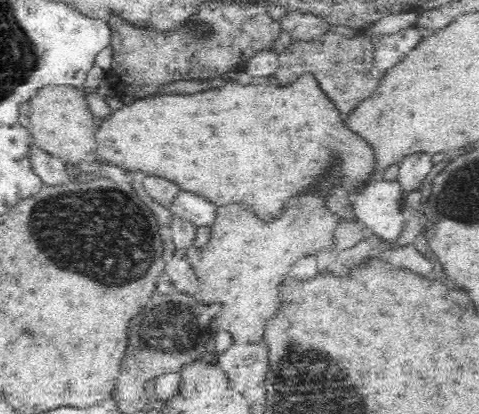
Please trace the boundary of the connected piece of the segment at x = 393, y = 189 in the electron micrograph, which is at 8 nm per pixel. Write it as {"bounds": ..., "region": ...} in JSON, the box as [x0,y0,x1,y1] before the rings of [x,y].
{"bounds":[352,176,405,246],"region":[[[384,176],[372,178],[372,182],[366,184],[364,190],[352,202],[352,210],[358,216],[356,220],[366,225],[372,236],[376,237],[377,242],[381,242],[385,246],[394,246],[395,242],[401,237],[405,225],[403,213],[405,197],[405,192],[398,176],[394,180],[384,179]]]}

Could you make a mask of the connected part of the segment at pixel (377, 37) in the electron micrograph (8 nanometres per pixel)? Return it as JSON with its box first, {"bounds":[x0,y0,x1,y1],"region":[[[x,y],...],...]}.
{"bounds":[369,24,427,80],"region":[[[416,24],[410,25],[406,30],[396,34],[374,34],[369,37],[375,47],[374,62],[371,75],[374,80],[382,80],[392,66],[402,62],[404,54],[415,50],[427,32]]]}

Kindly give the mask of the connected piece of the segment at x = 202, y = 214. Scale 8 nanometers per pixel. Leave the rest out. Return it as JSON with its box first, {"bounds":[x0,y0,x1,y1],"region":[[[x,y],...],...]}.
{"bounds":[166,190,216,227],"region":[[[180,190],[166,208],[170,209],[172,215],[186,219],[198,227],[207,226],[214,222],[216,205],[194,192]]]}

